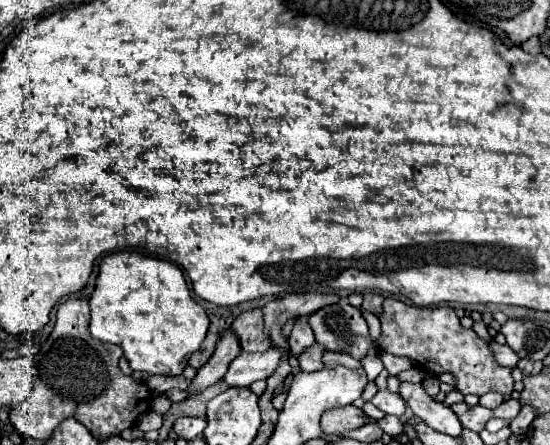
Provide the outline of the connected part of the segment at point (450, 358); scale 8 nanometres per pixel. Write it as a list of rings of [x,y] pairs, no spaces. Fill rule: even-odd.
[[[385,299],[379,321],[381,337],[377,343],[381,351],[409,357],[423,371],[431,371],[435,375],[451,373],[455,377],[455,389],[463,395],[485,395],[489,391],[499,391],[505,395],[513,391],[513,369],[501,367],[495,361],[489,343],[483,341],[473,329],[463,329],[459,317],[449,305],[415,307],[397,299]]]

